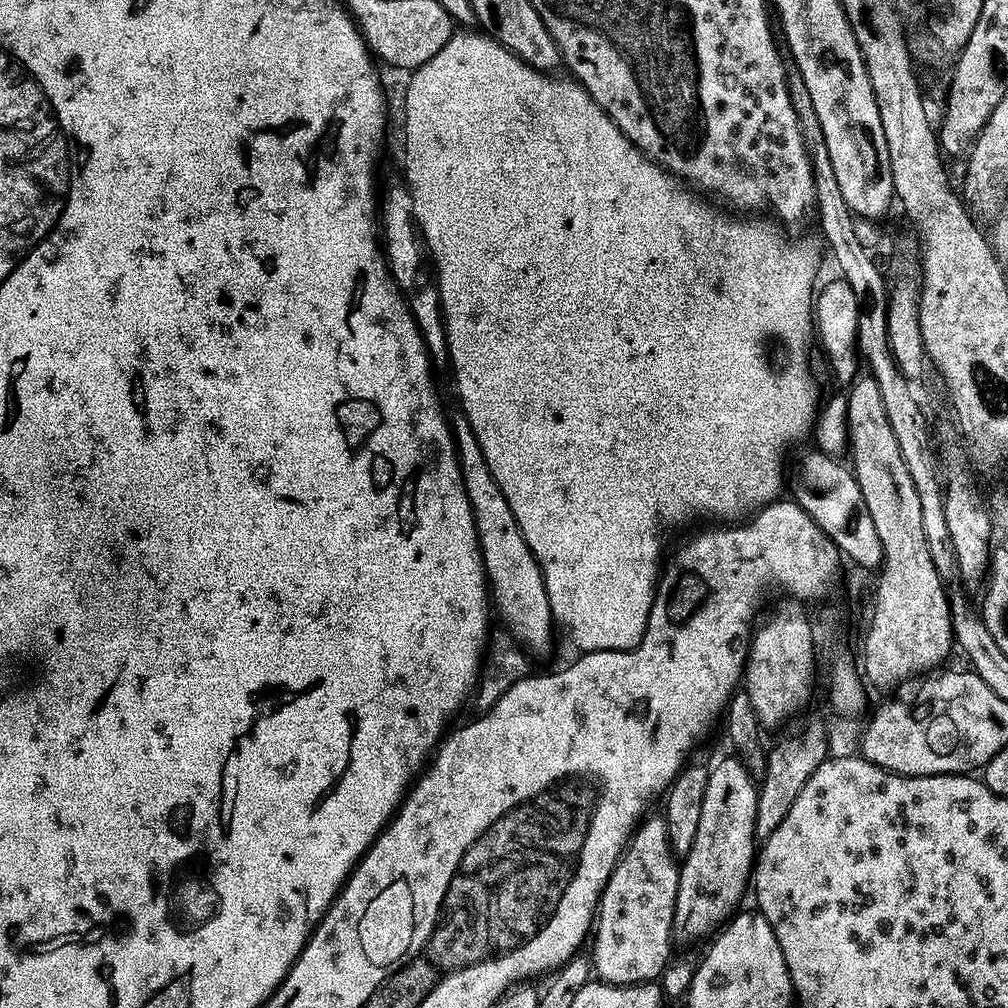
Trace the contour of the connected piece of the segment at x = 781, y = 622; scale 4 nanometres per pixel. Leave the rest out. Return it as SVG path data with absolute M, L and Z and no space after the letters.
M784 598L784 601L763 620L755 629L748 649L748 666L744 669L743 691L748 693L754 714L760 719L765 729L776 728L779 724L787 725L791 716L799 717L808 699L812 696L812 683L816 680L816 652L818 645L814 635L813 621L808 621L804 613L805 605L795 598Z

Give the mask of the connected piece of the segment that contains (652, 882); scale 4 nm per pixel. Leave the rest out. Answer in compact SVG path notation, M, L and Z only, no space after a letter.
M649 815L637 827L633 837L628 842L616 864L616 869L610 874L608 885L600 895L598 915L594 921L594 940L590 960L597 977L605 984L646 984L656 982L663 977L664 969L670 963L668 951L674 948L672 938L672 923L678 898L678 882L680 870L678 857L673 852L668 841L668 824L663 815Z

